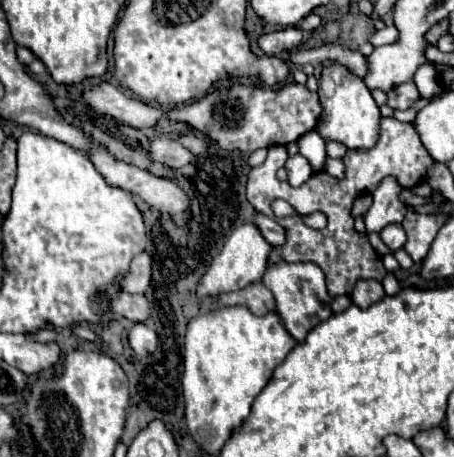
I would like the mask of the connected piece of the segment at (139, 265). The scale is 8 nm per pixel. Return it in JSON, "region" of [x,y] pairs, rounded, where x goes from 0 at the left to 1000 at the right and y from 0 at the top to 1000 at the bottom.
{"region":[[[306,554],[284,584],[280,606],[267,611],[267,628],[280,641],[324,641],[333,632],[333,558],[328,554]]]}

